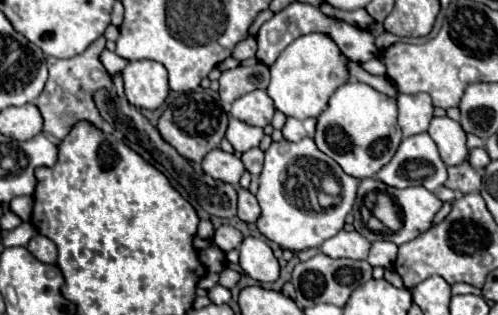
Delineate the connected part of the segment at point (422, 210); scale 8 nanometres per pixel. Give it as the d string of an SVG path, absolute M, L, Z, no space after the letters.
M421 186L403 188L403 190L389 188L389 196L393 196L397 206L401 208L401 230L395 234L377 234L377 232L367 230L367 226L359 218L359 212L355 212L355 222L353 222L355 230L371 242L389 240L389 242L395 242L397 246L401 246L401 244L421 236L423 232L427 232L433 224L435 214L443 206L443 202L433 192L429 192Z

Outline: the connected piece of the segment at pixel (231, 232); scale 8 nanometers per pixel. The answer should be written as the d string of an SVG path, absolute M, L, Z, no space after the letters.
M221 224L221 226L215 230L215 236L213 236L213 242L215 242L221 250L225 250L225 252L229 252L231 248L239 248L241 240L243 240L241 232L235 230L235 228L229 226L229 224Z

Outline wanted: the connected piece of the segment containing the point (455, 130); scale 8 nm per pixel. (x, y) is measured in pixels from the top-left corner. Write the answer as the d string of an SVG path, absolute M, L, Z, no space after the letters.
M443 116L443 118L433 118L429 126L429 136L439 148L441 160L445 166L459 166L467 160L469 150L467 150L467 134L461 128L459 122Z

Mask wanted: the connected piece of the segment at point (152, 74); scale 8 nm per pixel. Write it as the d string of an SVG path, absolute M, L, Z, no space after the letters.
M135 60L129 62L123 70L125 96L135 108L155 110L159 108L167 94L167 70L163 64L153 60Z

